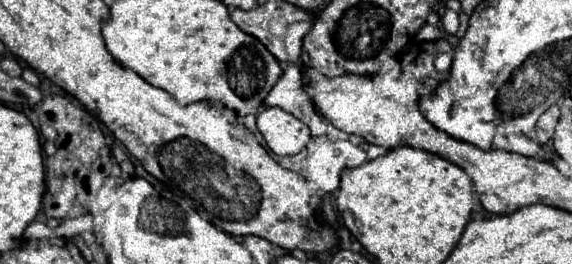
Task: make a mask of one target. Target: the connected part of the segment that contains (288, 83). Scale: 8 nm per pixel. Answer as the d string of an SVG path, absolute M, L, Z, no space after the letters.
M288 65L282 77L276 81L276 85L270 89L270 93L264 99L264 107L280 107L288 113L292 113L296 119L300 119L304 125L308 125L312 137L326 135L326 123L324 119L314 111L314 105L310 97L306 95L306 89L302 85L302 77L296 65Z

